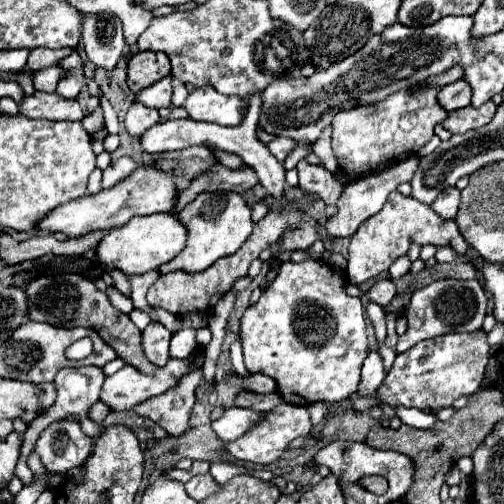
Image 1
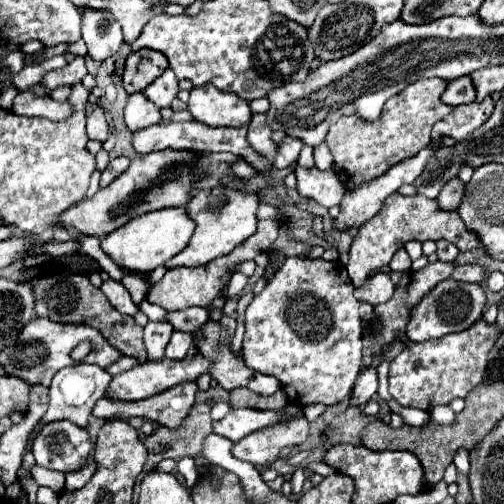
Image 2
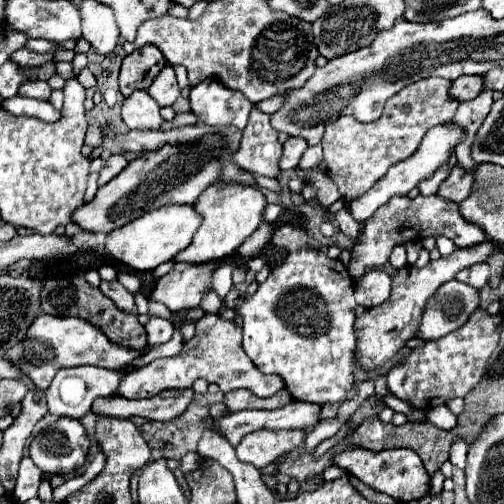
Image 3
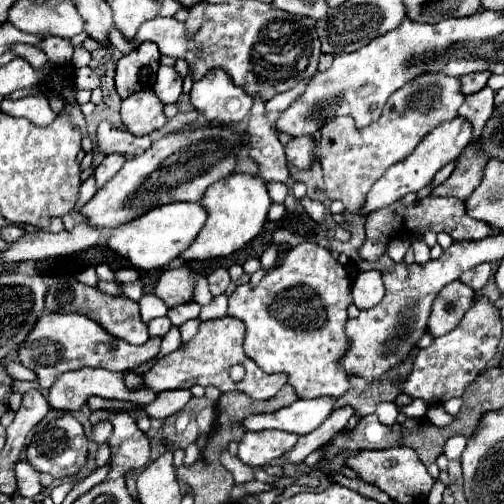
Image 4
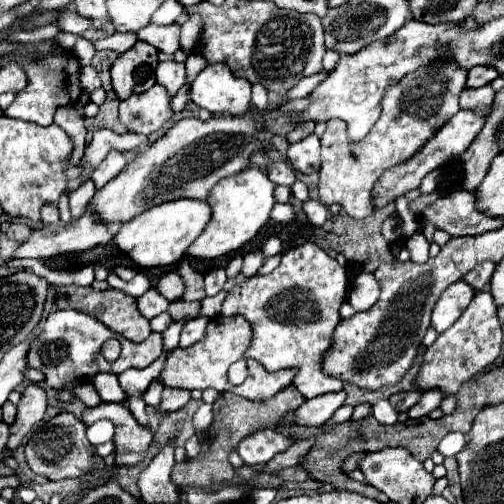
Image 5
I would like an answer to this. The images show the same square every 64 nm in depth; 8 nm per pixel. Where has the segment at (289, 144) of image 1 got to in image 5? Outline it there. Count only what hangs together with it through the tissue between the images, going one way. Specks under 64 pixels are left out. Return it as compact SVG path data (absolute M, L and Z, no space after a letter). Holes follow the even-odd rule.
M310 134L308 138L292 144L288 148L288 160L294 170L302 174L312 174L320 170L322 156L320 156L320 138L316 134Z

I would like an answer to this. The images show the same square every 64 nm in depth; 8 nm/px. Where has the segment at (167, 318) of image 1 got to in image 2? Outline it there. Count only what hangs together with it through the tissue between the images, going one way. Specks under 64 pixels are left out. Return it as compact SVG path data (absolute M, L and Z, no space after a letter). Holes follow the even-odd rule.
M146 298L142 300L142 304L140 304L140 310L150 318L150 320L166 320L166 310L164 308L160 308L160 306L154 306L154 304L150 304Z

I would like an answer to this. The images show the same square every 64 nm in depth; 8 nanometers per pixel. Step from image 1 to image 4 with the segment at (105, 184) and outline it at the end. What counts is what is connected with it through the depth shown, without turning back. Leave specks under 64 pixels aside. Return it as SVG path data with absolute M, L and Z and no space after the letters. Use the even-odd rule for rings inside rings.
M110 154L110 156L106 156L104 162L102 162L102 164L96 168L96 172L94 172L96 186L102 188L112 176L118 174L118 170L124 166L124 162L126 162L126 158L124 158L122 154Z

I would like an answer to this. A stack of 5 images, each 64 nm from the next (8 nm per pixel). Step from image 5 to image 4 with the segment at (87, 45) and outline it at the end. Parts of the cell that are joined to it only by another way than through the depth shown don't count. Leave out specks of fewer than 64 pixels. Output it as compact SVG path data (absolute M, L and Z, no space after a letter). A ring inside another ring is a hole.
M76 46L74 48L74 68L88 66L88 62L90 62L90 52L84 46Z

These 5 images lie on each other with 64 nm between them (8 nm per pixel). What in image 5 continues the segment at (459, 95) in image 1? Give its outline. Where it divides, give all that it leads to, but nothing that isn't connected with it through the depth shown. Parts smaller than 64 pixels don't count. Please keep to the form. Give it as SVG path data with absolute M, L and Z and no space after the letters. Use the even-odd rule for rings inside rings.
M476 66L472 68L472 72L468 72L468 82L466 86L468 88L480 88L480 86L486 86L490 84L492 80L496 80L500 74L496 68L492 66Z

